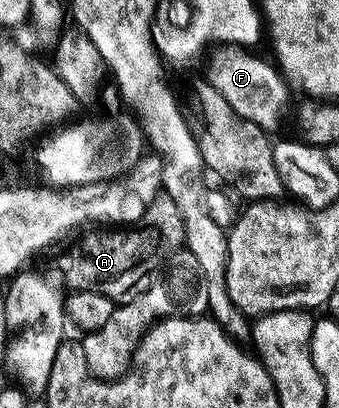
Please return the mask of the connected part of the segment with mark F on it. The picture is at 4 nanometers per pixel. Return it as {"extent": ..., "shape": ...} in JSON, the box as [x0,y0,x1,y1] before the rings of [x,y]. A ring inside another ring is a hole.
{"extent":[206,44,289,132],"shape":[[[236,44],[219,45],[210,56],[206,78],[211,85],[230,106],[234,107],[236,113],[248,121],[254,122],[259,128],[267,132],[280,122],[280,112],[288,100],[289,85],[280,71],[271,62],[250,53],[249,49]]]}

